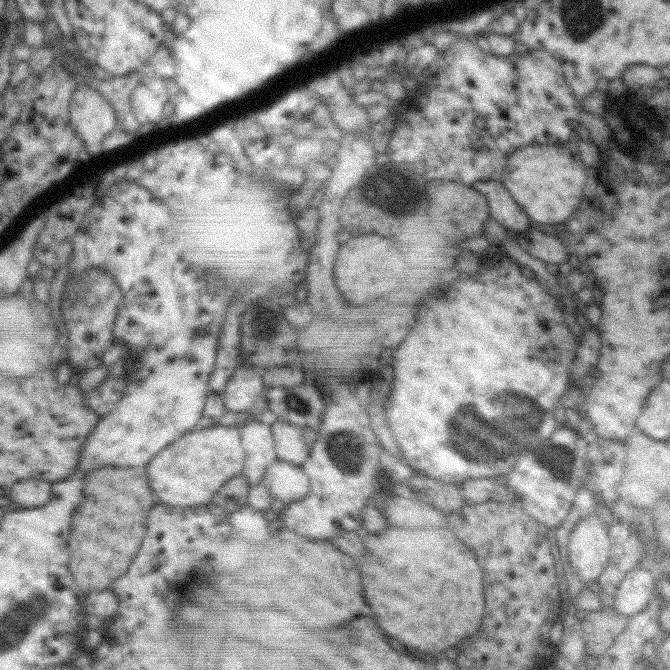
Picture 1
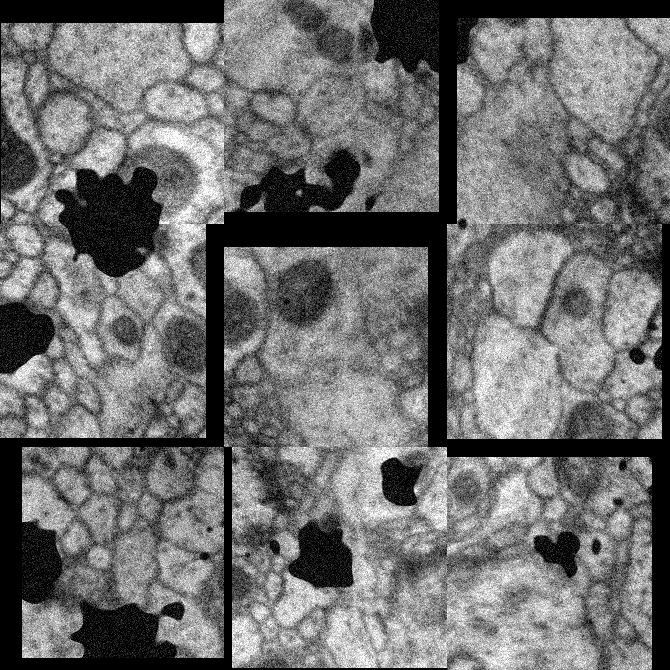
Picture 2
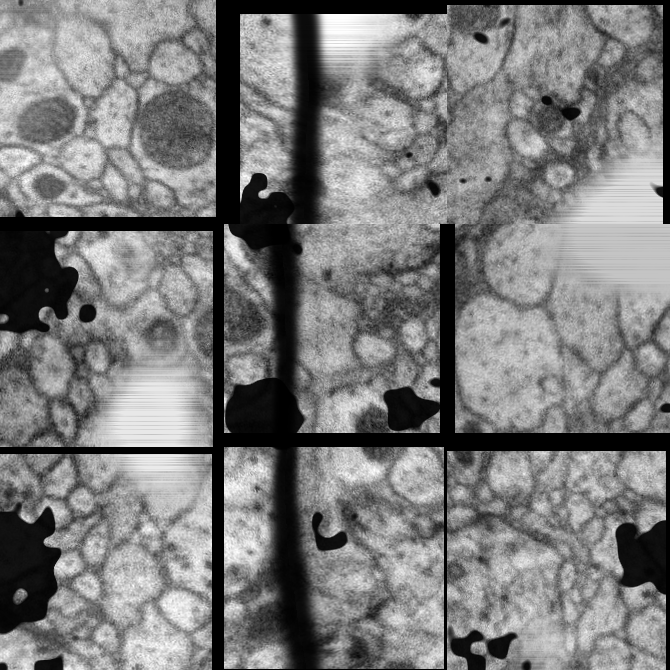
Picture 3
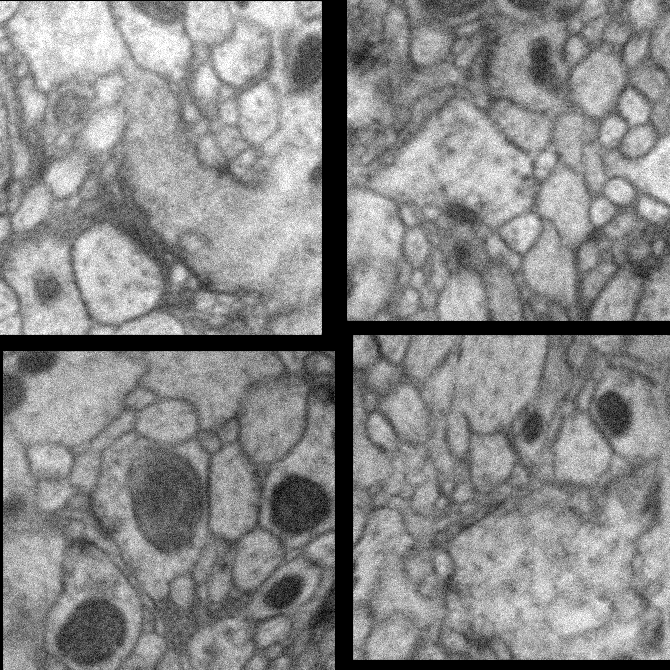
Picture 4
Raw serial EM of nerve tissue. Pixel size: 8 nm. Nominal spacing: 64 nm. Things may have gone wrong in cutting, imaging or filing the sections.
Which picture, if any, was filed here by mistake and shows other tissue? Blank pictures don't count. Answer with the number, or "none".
1

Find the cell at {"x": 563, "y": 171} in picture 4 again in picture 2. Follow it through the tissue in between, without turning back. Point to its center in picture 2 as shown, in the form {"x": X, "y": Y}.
{"x": 133, "y": 569}

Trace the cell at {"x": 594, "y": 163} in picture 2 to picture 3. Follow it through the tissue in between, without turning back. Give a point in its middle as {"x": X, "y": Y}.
{"x": 525, "y": 138}

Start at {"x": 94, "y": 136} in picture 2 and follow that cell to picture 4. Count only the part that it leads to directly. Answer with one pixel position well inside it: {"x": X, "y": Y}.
{"x": 233, "y": 496}

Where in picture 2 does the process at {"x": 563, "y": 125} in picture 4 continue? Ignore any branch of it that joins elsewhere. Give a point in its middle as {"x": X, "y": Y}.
{"x": 131, "y": 484}

